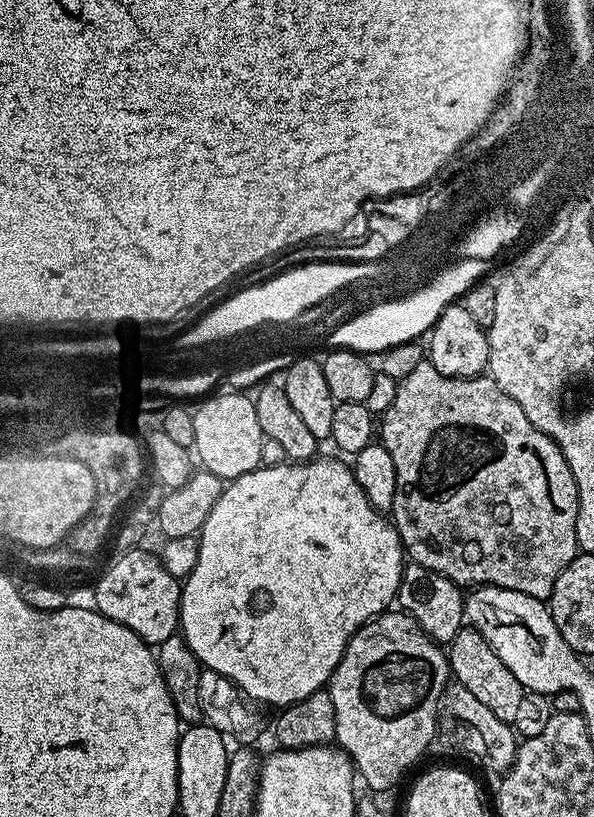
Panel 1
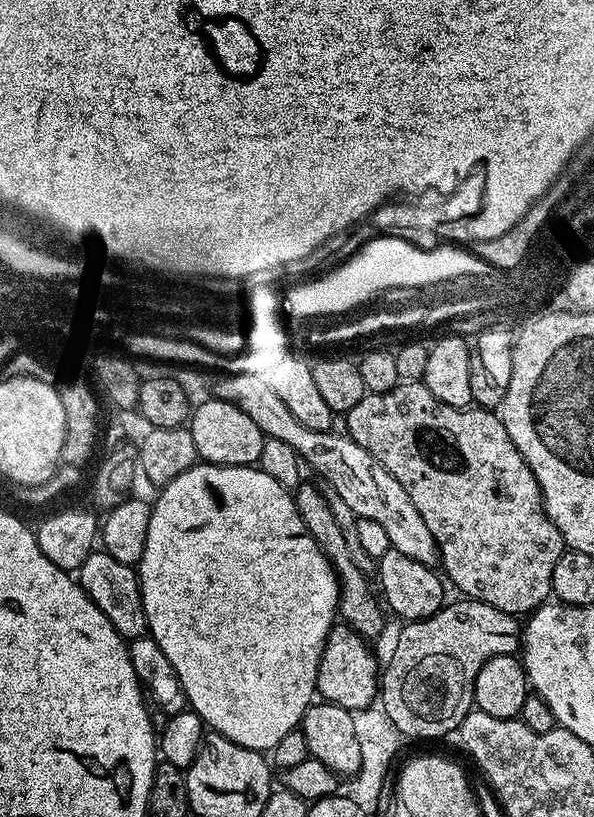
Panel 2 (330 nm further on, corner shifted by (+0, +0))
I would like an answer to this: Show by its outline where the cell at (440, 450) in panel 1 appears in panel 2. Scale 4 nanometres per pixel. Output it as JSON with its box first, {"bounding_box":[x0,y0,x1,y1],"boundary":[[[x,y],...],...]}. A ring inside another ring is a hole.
{"bounding_box":[346,382,566,618],"boundary":[[[421,382],[418,384],[399,383],[388,392],[366,394],[358,402],[358,406],[351,408],[346,415],[348,417],[348,435],[352,440],[368,451],[386,471],[394,474],[394,478],[398,478],[398,482],[402,482],[402,490],[406,490],[406,494],[410,494],[410,502],[414,502],[414,510],[418,510],[418,514],[422,514],[422,522],[426,522],[426,530],[430,530],[430,534],[434,534],[439,563],[441,565],[444,563],[443,575],[451,587],[453,584],[460,591],[461,597],[486,602],[517,618],[527,617],[542,605],[549,603],[550,597],[553,595],[552,571],[558,565],[558,560],[565,554],[566,545],[562,534],[558,534],[558,526],[554,526],[554,522],[550,522],[550,518],[546,514],[544,499],[540,496],[540,487],[530,466],[526,466],[522,454],[518,454],[514,442],[510,442],[510,434],[506,434],[506,426],[495,411],[479,406],[467,408],[446,406],[446,402],[434,398],[428,387]]]}

